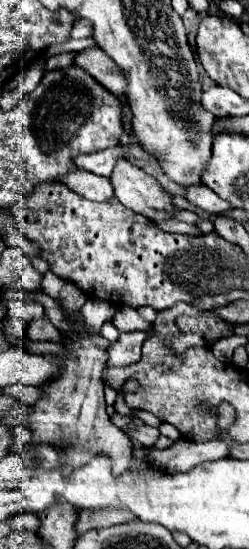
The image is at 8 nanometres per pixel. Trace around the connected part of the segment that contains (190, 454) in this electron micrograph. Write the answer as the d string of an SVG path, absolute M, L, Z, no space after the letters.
M180 438L166 450L152 448L152 456L156 456L160 464L168 464L168 468L180 468L182 472L194 468L204 460L218 460L228 454L230 454L230 446L218 438L208 442L194 442L188 438Z

